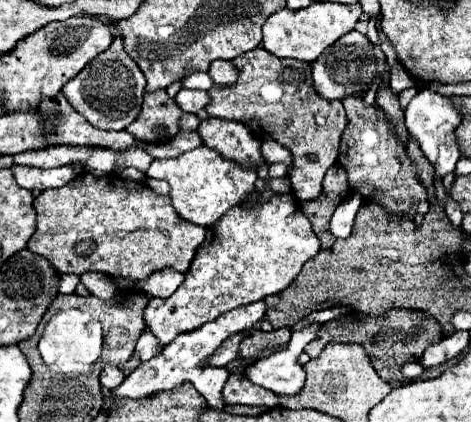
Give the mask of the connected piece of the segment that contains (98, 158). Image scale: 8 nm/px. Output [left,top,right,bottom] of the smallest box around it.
[85,149,117,175]

